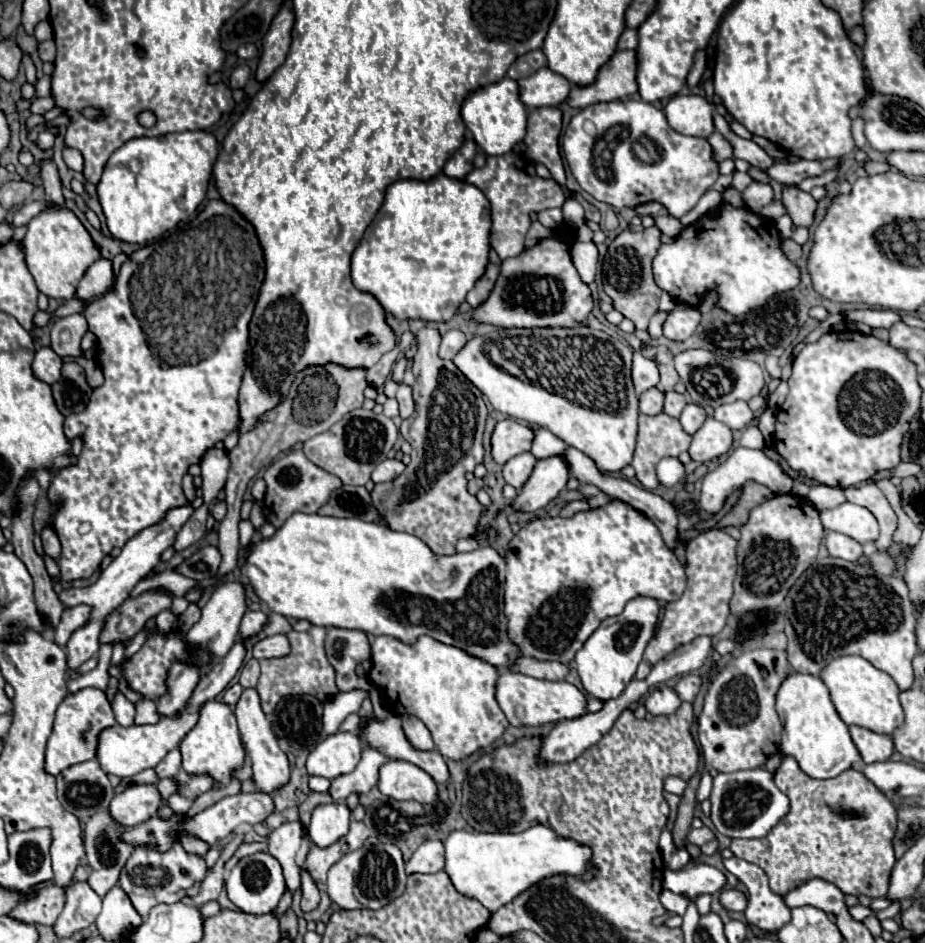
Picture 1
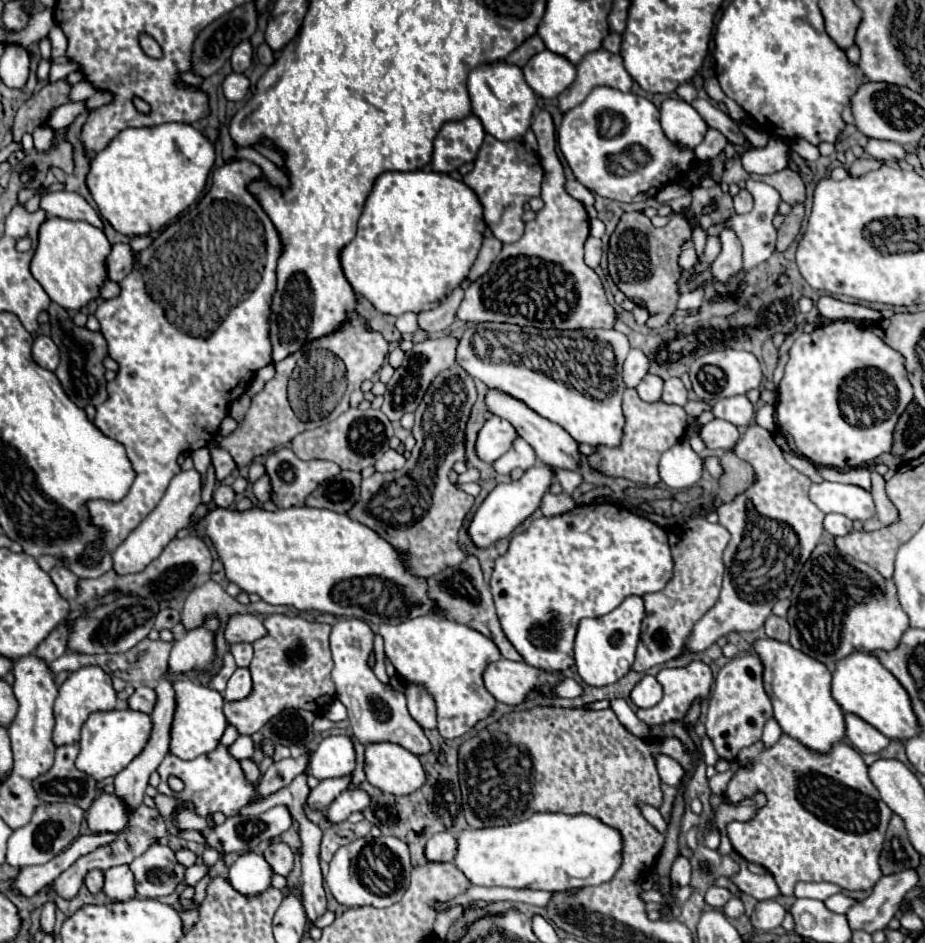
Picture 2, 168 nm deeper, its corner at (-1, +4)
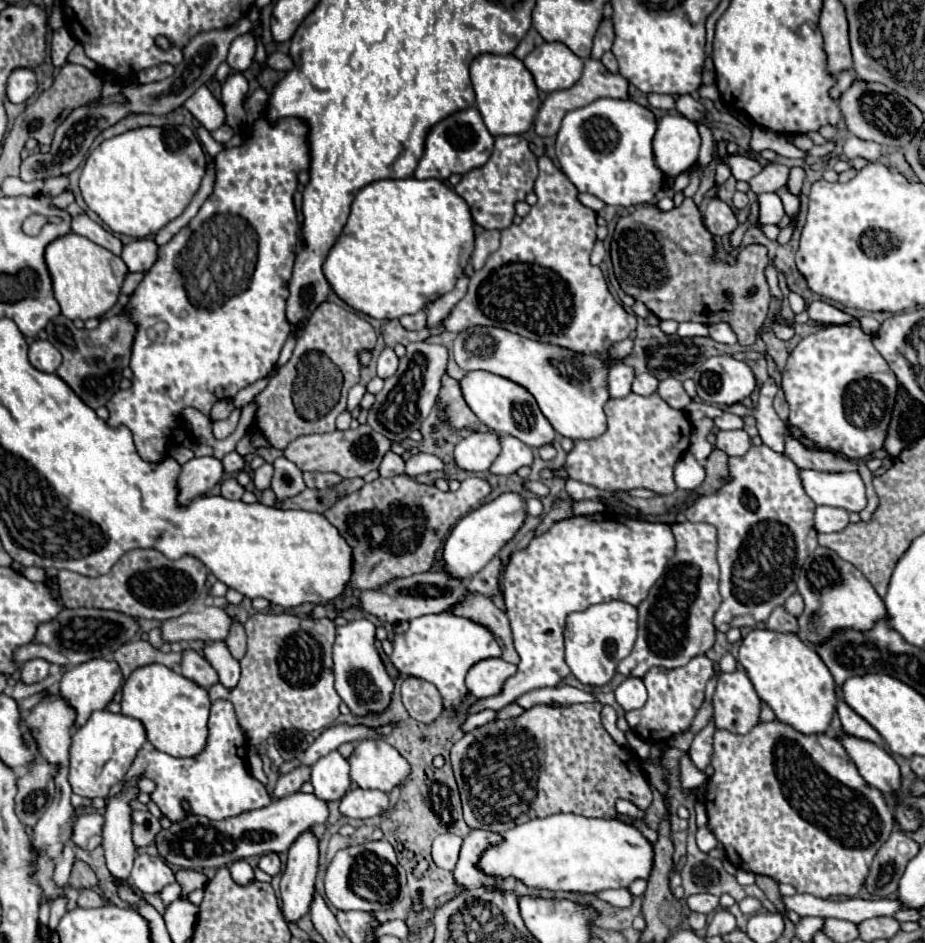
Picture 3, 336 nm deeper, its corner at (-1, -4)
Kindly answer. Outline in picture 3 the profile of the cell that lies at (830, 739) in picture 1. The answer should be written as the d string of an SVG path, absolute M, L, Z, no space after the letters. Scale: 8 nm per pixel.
M766 628L752 630L740 644L738 662L746 668L760 700L774 710L776 720L804 736L824 734L828 730L838 704L836 684L822 658L804 646L796 634L776 634Z

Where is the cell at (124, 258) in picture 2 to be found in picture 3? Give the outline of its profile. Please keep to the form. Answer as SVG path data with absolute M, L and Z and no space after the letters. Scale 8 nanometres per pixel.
M134 240L122 248L120 258L126 262L128 272L146 272L156 262L156 250L154 240Z

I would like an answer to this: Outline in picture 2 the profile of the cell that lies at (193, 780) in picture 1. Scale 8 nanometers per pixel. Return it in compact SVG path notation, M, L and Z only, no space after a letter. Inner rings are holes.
M228 724L222 738L220 738L220 746L208 754L200 754L198 758L194 760L182 760L182 758L176 758L174 754L168 754L162 764L158 766L158 774L160 774L160 784L158 784L158 792L160 794L166 794L166 796L172 796L180 802L178 808L174 808L174 814L184 810L186 804L192 804L194 806L194 812L202 818L206 816L212 816L216 812L222 812L224 816L236 816L244 806L252 804L258 800L258 794L256 794L256 784L248 782L246 776L244 776L244 770L240 768L240 762L228 752L230 744L238 738L238 730ZM174 774L178 776L186 788L184 792L174 792L170 786L168 786L168 776Z

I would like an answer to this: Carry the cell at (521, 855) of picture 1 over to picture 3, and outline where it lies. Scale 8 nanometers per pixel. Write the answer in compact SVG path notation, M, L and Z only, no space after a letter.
M554 814L506 830L502 842L488 846L476 866L486 876L516 878L528 888L592 894L608 888L628 888L632 880L648 878L652 856L650 842L622 820Z

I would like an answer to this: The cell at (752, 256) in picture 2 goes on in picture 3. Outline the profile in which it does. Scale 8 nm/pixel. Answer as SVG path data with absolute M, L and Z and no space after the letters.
M758 194L758 224L768 226L768 224L778 224L784 216L784 206L778 194Z

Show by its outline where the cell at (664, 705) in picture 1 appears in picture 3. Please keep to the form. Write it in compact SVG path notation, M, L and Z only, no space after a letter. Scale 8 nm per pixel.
M628 678L624 680L618 688L616 688L616 702L628 712L628 710L636 710L642 708L648 700L648 692L646 686L640 678Z

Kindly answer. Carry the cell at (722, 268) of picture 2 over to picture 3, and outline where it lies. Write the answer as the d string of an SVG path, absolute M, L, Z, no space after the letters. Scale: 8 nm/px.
M712 200L706 208L706 228L710 232L734 232L738 226L734 210L722 200Z

